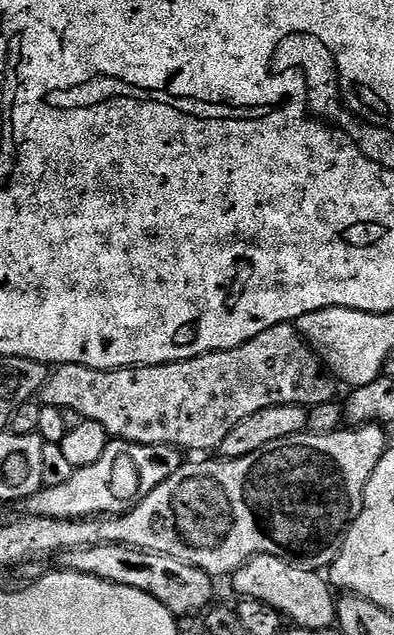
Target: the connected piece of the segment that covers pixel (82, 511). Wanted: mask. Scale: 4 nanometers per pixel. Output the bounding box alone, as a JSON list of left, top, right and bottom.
[23,440,182,520]

